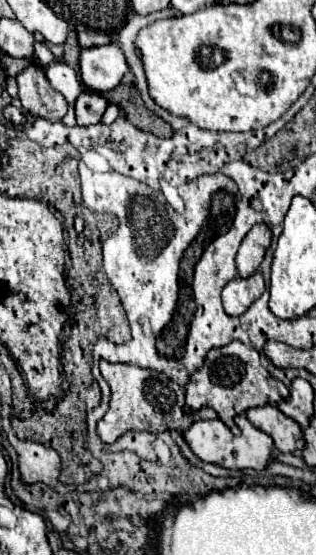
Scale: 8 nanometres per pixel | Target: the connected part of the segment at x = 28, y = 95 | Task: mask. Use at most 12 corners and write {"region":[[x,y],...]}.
{"region":[[36,65],[18,73],[18,99],[32,117],[62,121],[68,103]]}

